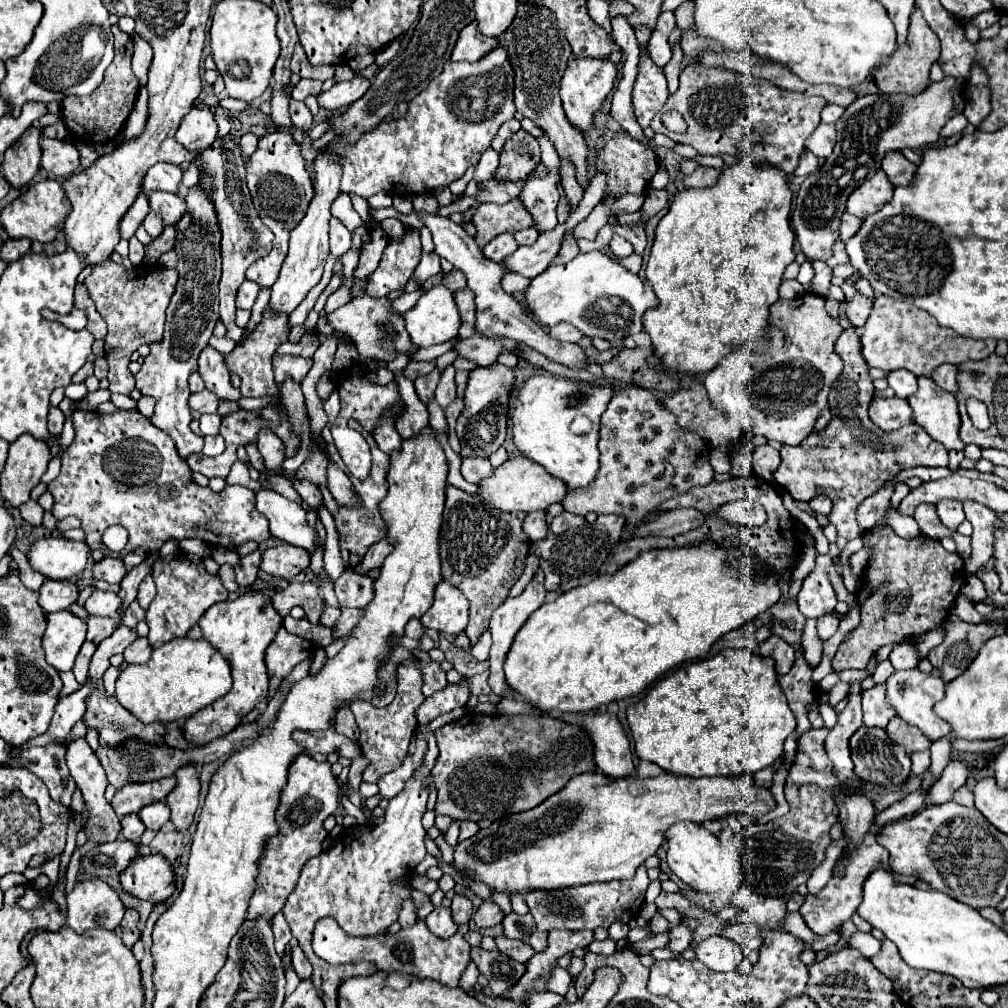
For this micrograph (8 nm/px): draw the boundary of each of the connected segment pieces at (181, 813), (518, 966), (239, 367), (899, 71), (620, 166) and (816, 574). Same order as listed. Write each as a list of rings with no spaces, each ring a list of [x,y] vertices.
[[[187,765],[185,769],[177,771],[177,789],[169,793],[167,807],[171,809],[171,823],[177,831],[187,831],[193,823],[193,815],[197,811],[199,803],[199,779],[193,765]]]
[[[471,947],[471,961],[479,967],[481,975],[487,977],[491,991],[495,995],[501,995],[503,991],[507,991],[525,973],[523,963],[513,961],[501,951],[485,951],[481,947]]]
[[[271,305],[265,307],[259,325],[253,331],[245,333],[245,339],[229,353],[225,355],[225,365],[231,373],[237,373],[241,377],[241,393],[243,397],[279,397],[279,389],[273,377],[273,353],[275,349],[287,341],[291,333],[291,325],[289,325],[289,315],[285,317],[285,313],[277,313],[271,309]]]
[[[915,7],[911,15],[907,45],[899,47],[897,53],[893,53],[889,61],[883,63],[879,73],[873,75],[873,79],[879,91],[883,93],[921,93],[921,89],[927,89],[929,85],[929,71],[937,59],[939,59],[939,39],[935,31],[929,27],[929,23],[923,19],[921,9]]]
[[[613,135],[601,149],[601,169],[609,169],[607,193],[643,193],[657,173],[657,153],[629,135]]]
[[[817,555],[815,569],[803,581],[803,587],[797,595],[799,609],[805,613],[807,619],[821,617],[825,611],[837,605],[835,591],[827,579],[827,567],[831,563],[831,555]]]

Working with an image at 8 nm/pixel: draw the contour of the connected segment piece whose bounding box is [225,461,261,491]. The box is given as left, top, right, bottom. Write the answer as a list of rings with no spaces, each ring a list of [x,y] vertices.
[[[235,461],[235,465],[231,467],[231,473],[227,475],[225,481],[227,481],[227,485],[237,483],[237,485],[243,485],[243,487],[247,487],[251,491],[257,491],[261,487],[257,481],[251,479],[251,475],[249,475],[249,463],[245,463],[245,461]]]

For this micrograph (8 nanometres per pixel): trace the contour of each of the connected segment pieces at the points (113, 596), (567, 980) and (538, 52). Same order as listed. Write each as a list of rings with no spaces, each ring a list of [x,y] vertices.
[[[95,591],[87,603],[85,609],[89,615],[99,615],[99,617],[115,617],[117,609],[119,609],[121,599],[117,597],[117,593],[111,591]]]
[[[557,967],[557,969],[553,971],[551,981],[549,981],[549,989],[551,989],[553,993],[565,995],[565,993],[569,991],[569,987],[571,987],[571,975],[569,975],[569,971],[563,969],[563,967]]]
[[[519,5],[517,17],[513,19],[513,25],[503,33],[503,41],[507,45],[507,55],[511,61],[511,67],[515,71],[515,107],[517,111],[531,119],[545,137],[551,139],[551,143],[557,149],[557,155],[561,161],[569,161],[575,167],[575,177],[583,189],[591,183],[589,173],[589,161],[587,153],[589,147],[583,139],[583,135],[567,121],[561,97],[559,97],[559,83],[561,75],[567,69],[567,63],[573,55],[573,49],[565,35],[561,33],[557,19],[549,13],[549,9],[541,9],[537,5]]]

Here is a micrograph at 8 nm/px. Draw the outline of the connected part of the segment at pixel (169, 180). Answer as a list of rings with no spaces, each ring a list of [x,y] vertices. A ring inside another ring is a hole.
[[[157,163],[153,165],[143,181],[141,181],[141,189],[143,193],[151,193],[151,191],[171,191],[177,193],[179,189],[179,181],[181,181],[181,169],[173,163]]]

